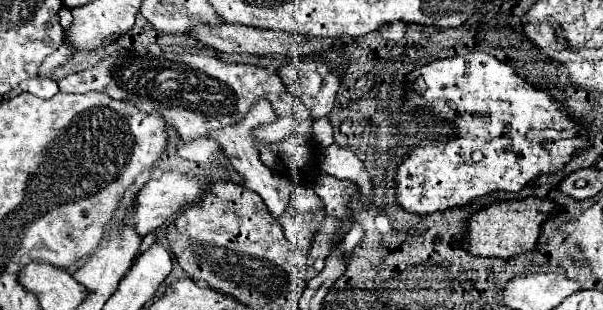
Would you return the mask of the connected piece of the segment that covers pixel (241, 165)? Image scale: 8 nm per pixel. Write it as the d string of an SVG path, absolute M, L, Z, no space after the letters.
M263 98L263 100L257 100L257 104L245 114L245 120L239 120L237 124L231 124L231 126L225 126L225 128L219 128L219 130L211 130L207 134L207 138L213 138L213 140L217 140L223 146L225 152L229 154L229 158L231 158L233 168L241 174L243 186L253 190L255 194L259 194L263 198L263 202L267 204L269 212L277 218L277 216L281 216L285 212L285 208L289 204L289 198L291 198L291 192L295 190L295 184L285 175L283 177L281 174L275 173L261 162L258 149L253 148L253 140L249 136L253 126L257 126L261 122L271 122L275 118L277 118L277 114L275 114L273 104Z

